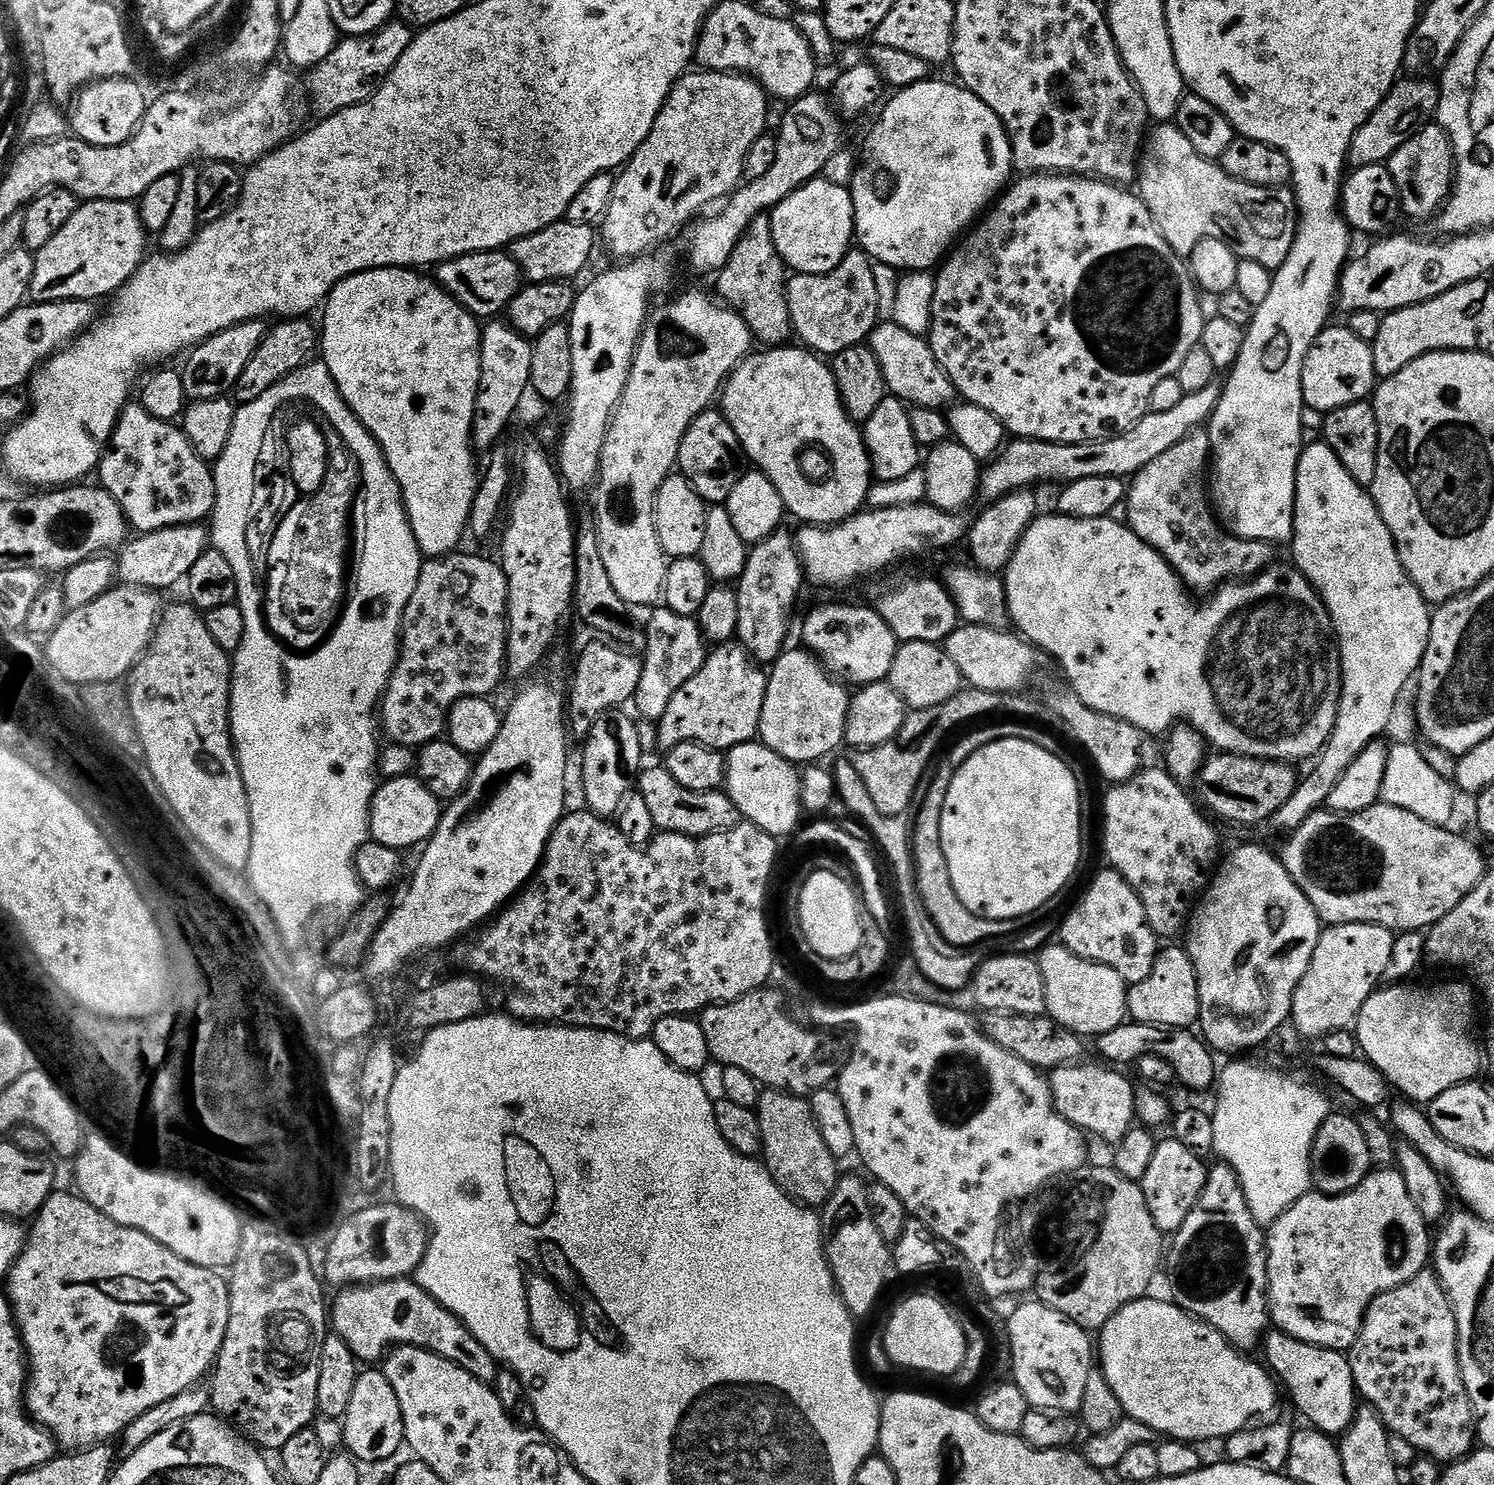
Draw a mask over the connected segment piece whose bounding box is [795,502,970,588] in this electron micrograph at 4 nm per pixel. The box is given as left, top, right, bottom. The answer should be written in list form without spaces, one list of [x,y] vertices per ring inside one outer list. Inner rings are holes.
[[[921,502],[918,504],[911,504],[910,506],[894,506],[893,508],[874,508],[871,510],[861,510],[856,515],[851,516],[849,520],[843,520],[840,524],[833,524],[831,526],[804,526],[801,527],[801,532],[795,533],[796,549],[800,555],[800,565],[804,567],[805,577],[809,581],[812,580],[816,584],[821,584],[824,588],[840,588],[843,584],[848,584],[851,580],[860,580],[863,576],[868,576],[871,572],[880,572],[883,568],[888,568],[891,564],[896,564],[899,560],[904,560],[907,556],[916,556],[919,552],[928,552],[931,548],[948,548],[951,544],[956,544],[965,539],[966,533],[970,527],[969,521],[963,515],[955,512],[943,512],[940,508],[936,508],[933,504]]]

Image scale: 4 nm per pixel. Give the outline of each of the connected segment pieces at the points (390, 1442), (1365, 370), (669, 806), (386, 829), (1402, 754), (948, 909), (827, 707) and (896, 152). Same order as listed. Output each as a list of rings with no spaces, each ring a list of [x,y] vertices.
[[[361,1371],[360,1377],[354,1382],[354,1394],[350,1398],[350,1410],[342,1418],[344,1421],[344,1448],[357,1461],[365,1460],[368,1464],[380,1464],[388,1460],[404,1444],[404,1423],[402,1422],[402,1406],[398,1406],[398,1394],[394,1394],[394,1386],[385,1378],[383,1371]]]
[[[1329,326],[1324,329],[1302,366],[1302,394],[1307,407],[1323,414],[1367,401],[1378,383],[1374,370],[1372,346],[1362,342],[1347,326]]]
[[[645,767],[638,776],[638,791],[646,801],[650,815],[654,817],[654,826],[660,832],[673,832],[687,836],[709,836],[715,832],[725,832],[742,822],[738,806],[728,797],[727,791],[699,792],[686,790],[686,786],[674,782],[667,768]]]
[[[415,775],[384,780],[379,785],[372,799],[370,810],[370,836],[373,841],[382,846],[390,846],[397,850],[423,846],[432,839],[438,830],[438,822],[442,815],[442,801]]]
[[[1393,743],[1389,747],[1386,776],[1382,778],[1380,795],[1383,803],[1410,810],[1410,814],[1418,814],[1418,818],[1431,824],[1448,826],[1456,812],[1456,796],[1458,797],[1458,792],[1453,781],[1441,778],[1426,762],[1426,758],[1422,758],[1417,745]]]
[[[980,728],[977,732],[965,731],[960,741],[949,750],[945,751],[943,755],[939,757],[938,763],[935,765],[934,771],[931,773],[930,779],[927,781],[928,793],[923,796],[919,801],[918,807],[915,809],[916,820],[914,816],[914,823],[910,828],[910,839],[912,841],[912,863],[916,870],[916,892],[920,895],[920,901],[922,906],[926,910],[926,914],[934,922],[934,926],[938,930],[938,934],[942,934],[942,938],[946,938],[946,942],[950,942],[954,946],[959,948],[975,949],[976,944],[980,944],[983,940],[1000,940],[1003,936],[1012,936],[1015,932],[1024,932],[1027,928],[1040,928],[1043,924],[1048,924],[1056,915],[1061,915],[1060,907],[1064,904],[1066,898],[1064,892],[1054,894],[1054,898],[1050,898],[1050,902],[1042,902],[1042,906],[1038,906],[1038,910],[1034,910],[1028,916],[1021,916],[1019,920],[991,920],[990,918],[982,918],[978,914],[974,914],[970,910],[966,910],[966,906],[962,906],[962,898],[958,898],[958,894],[954,890],[954,882],[950,882],[950,866],[946,866],[946,854],[942,854],[942,806],[946,802],[946,794],[950,790],[950,782],[954,778],[956,771],[966,763],[966,761],[975,754],[978,750],[982,750],[987,744],[992,744],[995,740],[1007,740],[1009,739],[1010,732],[1007,732],[1004,728]]]
[[[785,650],[771,665],[758,740],[791,764],[808,766],[844,744],[850,692],[811,652],[799,651]]]
[[[929,78],[909,88],[901,88],[893,96],[896,97],[888,105],[885,103],[879,109],[880,117],[877,118],[876,125],[873,126],[872,133],[869,134],[868,141],[864,144],[864,153],[860,158],[858,157],[858,163],[855,165],[855,172],[851,178],[850,191],[856,211],[855,239],[863,252],[871,256],[876,264],[884,264],[887,268],[904,272],[927,272],[935,269],[947,257],[953,245],[977,223],[981,213],[989,207],[990,202],[995,201],[1001,195],[1002,189],[1009,183],[1008,175],[1013,175],[1014,172],[1012,144],[1008,140],[998,114],[994,114],[994,110],[990,110],[990,106],[986,106],[982,98],[978,98],[959,83],[947,84],[944,80]]]

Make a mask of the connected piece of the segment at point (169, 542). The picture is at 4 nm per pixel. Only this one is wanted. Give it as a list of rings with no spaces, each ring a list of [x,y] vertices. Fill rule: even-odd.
[[[203,523],[163,528],[157,532],[145,532],[135,538],[129,539],[119,549],[116,560],[119,583],[130,588],[161,590],[172,588],[175,584],[183,585],[194,562],[198,562],[198,558],[202,558],[202,554],[210,547],[210,532]]]

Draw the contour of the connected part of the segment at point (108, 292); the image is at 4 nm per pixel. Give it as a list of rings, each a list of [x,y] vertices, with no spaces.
[[[89,200],[87,202],[81,203],[80,209],[74,214],[74,218],[70,218],[70,222],[66,222],[66,226],[62,226],[62,230],[58,230],[58,234],[54,234],[54,238],[50,238],[50,242],[46,242],[46,246],[42,246],[40,252],[35,253],[36,261],[34,262],[34,280],[30,282],[30,296],[33,301],[37,304],[45,304],[46,302],[58,302],[59,300],[91,300],[93,302],[100,302],[100,299],[105,296],[105,298],[111,297],[113,294],[120,291],[122,285],[133,276],[136,271],[140,268],[141,264],[144,263],[146,259],[146,251],[144,252],[144,247],[147,246],[148,240],[150,240],[149,233],[144,231],[144,223],[140,217],[140,209],[135,203],[129,202],[127,200]]]

